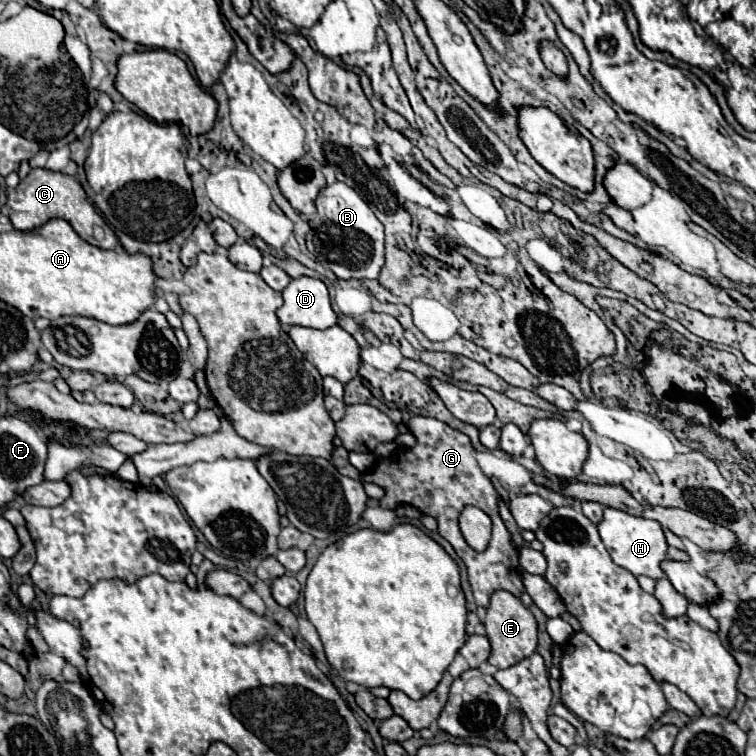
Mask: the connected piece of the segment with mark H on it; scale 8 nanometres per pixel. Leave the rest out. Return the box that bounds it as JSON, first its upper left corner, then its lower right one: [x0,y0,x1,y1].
[598,507,666,579]

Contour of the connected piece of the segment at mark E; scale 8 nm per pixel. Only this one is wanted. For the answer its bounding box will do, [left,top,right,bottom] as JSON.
[484,591,538,669]

